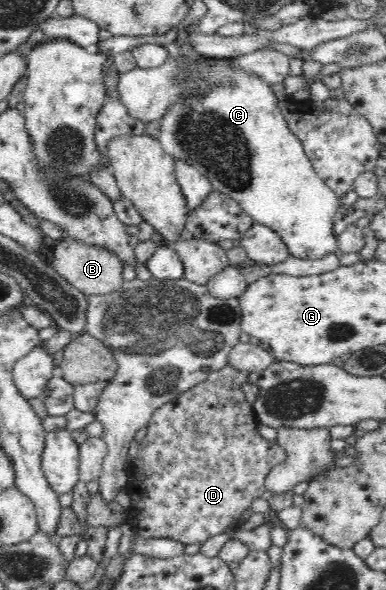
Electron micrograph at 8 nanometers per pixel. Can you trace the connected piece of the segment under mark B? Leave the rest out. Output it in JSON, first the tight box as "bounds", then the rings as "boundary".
{"bounds":[52,240,124,296],"boundary":[[[61,240],[55,246],[53,254],[52,268],[73,287],[80,292],[91,296],[91,294],[111,294],[116,292],[124,284],[123,268],[124,265],[119,257],[111,251],[91,247],[85,242],[75,240]]]}

